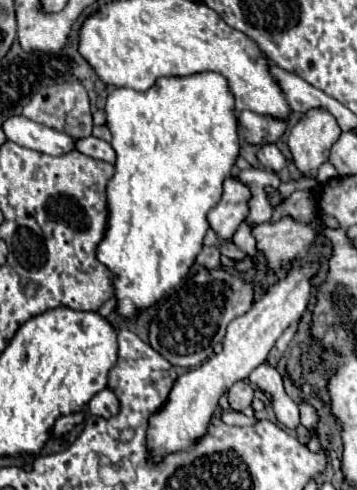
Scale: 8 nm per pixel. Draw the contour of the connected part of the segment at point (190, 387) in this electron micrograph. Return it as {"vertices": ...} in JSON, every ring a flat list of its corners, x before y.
{"vertices":[[315,265,291,269,287,277,281,279,275,287,271,287,259,301,255,301,245,315,229,323,227,335,223,339,223,353,213,355,203,365,189,369,187,373,175,379,167,403,159,411,155,411,147,423,147,453,153,463,161,463,167,455,189,451,207,433,219,397,227,393,235,381,247,379,257,365,265,363,267,353,283,335,283,331,293,321,299,321,301,313,307,309,311,299,313,287,309,285,309,279,315,275,315,271]]}

